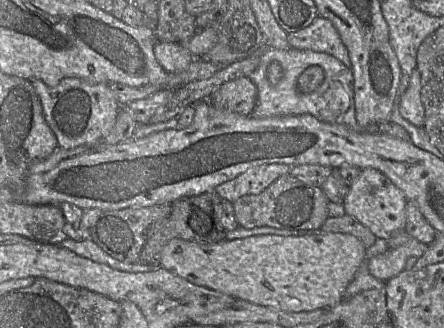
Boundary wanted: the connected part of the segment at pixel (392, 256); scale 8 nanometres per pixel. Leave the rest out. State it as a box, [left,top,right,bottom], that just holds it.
[368,238,428,282]

